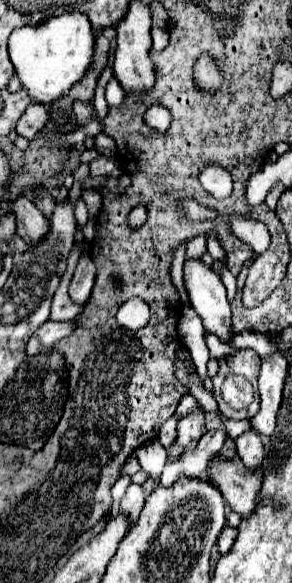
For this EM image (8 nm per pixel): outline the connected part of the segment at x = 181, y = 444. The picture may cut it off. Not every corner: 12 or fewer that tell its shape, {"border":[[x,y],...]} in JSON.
{"border":[[202,407],[176,425],[168,459],[194,451],[204,431]]}

